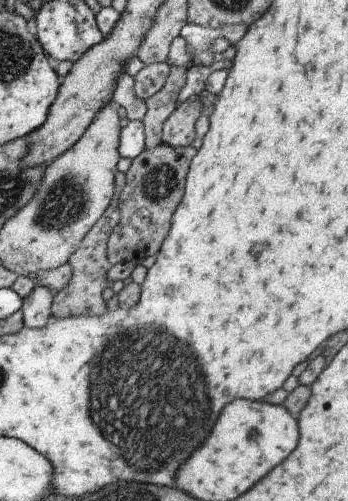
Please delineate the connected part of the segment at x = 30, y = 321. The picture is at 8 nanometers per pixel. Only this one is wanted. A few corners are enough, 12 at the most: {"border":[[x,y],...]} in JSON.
{"border":[[35,285],[21,302],[22,324],[46,326],[53,293]]}

